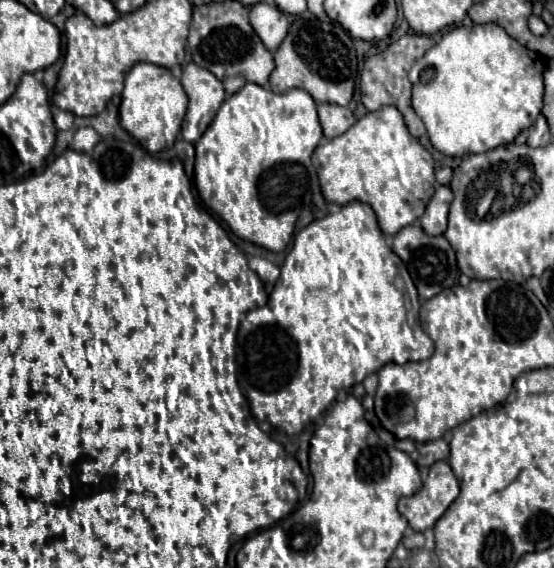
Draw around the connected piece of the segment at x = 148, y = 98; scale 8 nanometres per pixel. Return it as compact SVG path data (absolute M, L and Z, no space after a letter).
M137 63L127 73L125 89L121 93L119 123L149 153L157 153L161 149L173 147L183 123L185 111L187 111L187 95L179 79L175 79L169 69L153 65L153 63Z

